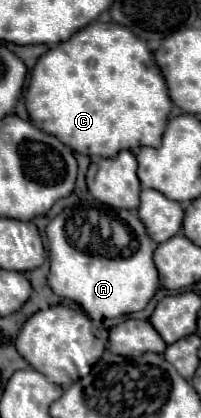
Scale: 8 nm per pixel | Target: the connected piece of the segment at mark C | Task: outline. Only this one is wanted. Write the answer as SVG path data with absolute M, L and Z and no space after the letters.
M98 21L86 25L84 29L74 33L68 41L50 49L38 59L38 63L32 69L24 99L26 109L30 113L30 121L36 127L58 137L64 145L68 145L76 153L108 159L116 157L120 151L144 145L158 147L168 121L168 113L172 109L164 77L146 41L142 41L124 25Z

